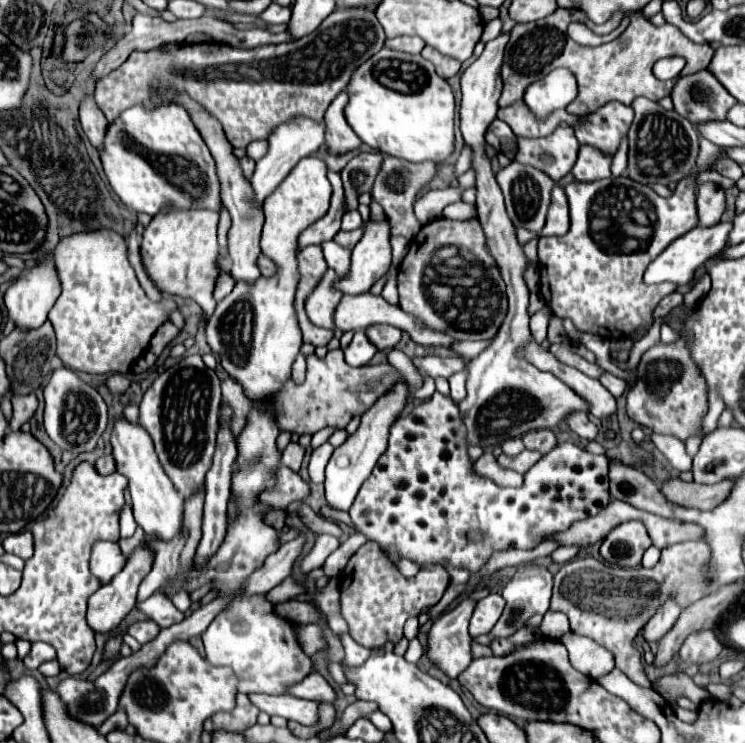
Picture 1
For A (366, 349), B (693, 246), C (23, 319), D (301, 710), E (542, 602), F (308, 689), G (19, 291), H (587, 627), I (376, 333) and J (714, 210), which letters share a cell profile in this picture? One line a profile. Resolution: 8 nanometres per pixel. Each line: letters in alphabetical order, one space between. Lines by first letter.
A
B
C G
D
E
F
H
I
J

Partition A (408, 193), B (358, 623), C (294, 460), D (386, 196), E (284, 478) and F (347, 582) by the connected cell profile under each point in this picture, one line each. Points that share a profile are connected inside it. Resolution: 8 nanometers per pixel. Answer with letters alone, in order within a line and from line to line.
A D
B F
C
E

